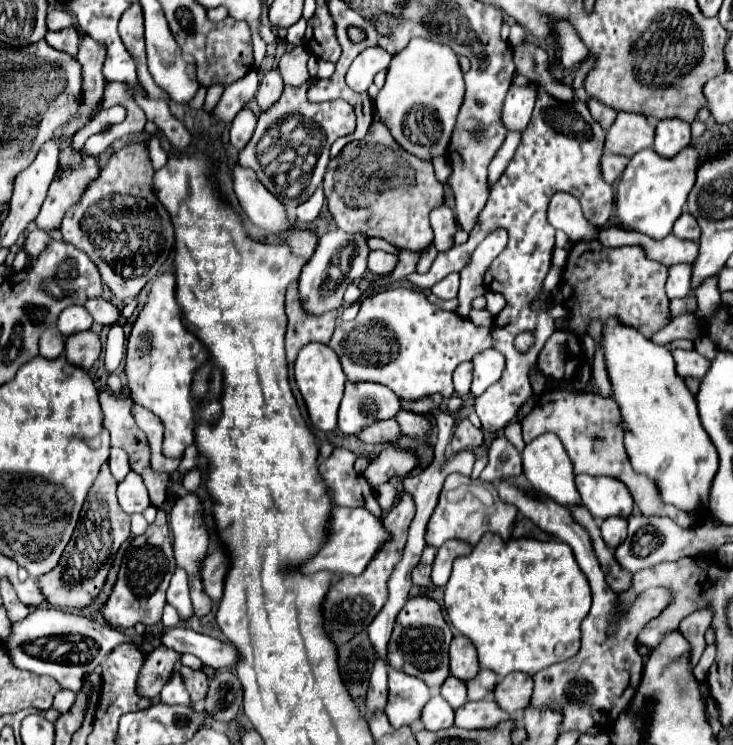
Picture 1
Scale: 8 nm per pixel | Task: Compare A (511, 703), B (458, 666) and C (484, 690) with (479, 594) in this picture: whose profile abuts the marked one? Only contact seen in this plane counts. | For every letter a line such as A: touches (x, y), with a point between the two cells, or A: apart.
A: touches (517, 671)
B: touches (473, 644)
C: touches (492, 671)

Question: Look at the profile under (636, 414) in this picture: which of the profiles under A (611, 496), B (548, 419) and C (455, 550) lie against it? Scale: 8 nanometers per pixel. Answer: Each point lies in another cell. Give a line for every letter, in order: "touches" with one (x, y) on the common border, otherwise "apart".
A: apart
B: touches (638, 472)
C: apart

